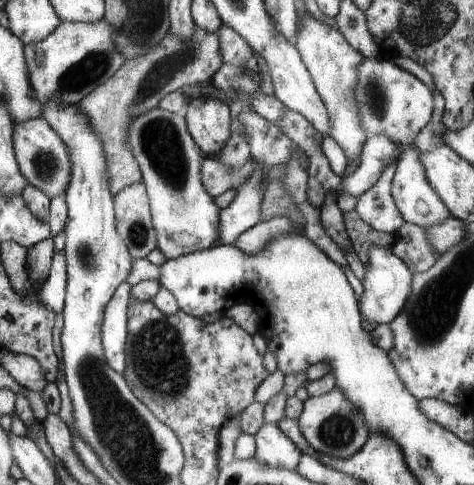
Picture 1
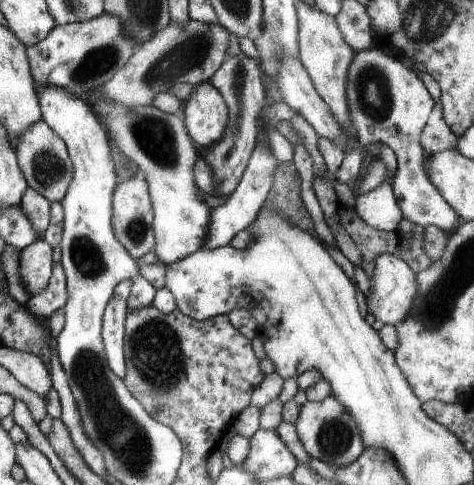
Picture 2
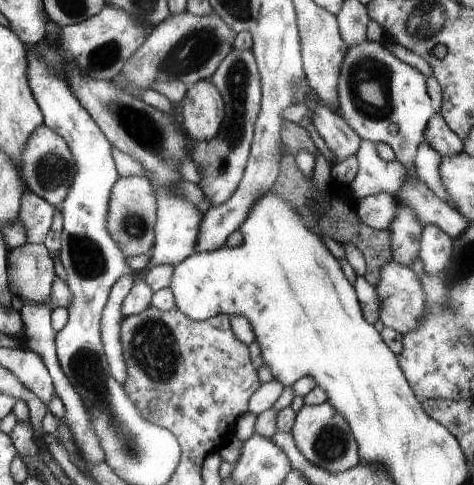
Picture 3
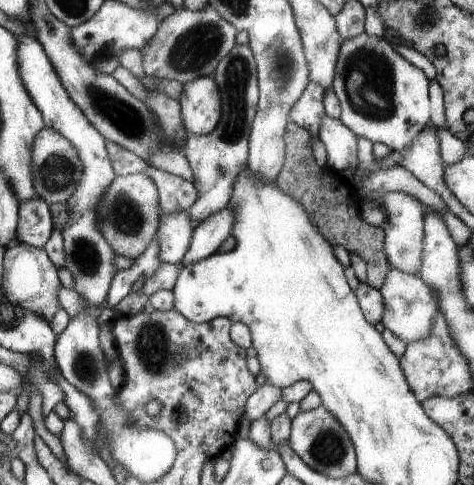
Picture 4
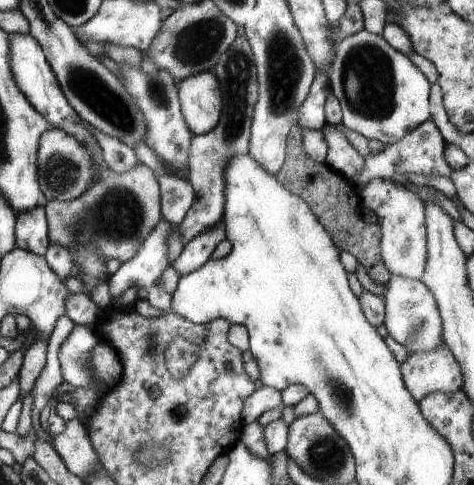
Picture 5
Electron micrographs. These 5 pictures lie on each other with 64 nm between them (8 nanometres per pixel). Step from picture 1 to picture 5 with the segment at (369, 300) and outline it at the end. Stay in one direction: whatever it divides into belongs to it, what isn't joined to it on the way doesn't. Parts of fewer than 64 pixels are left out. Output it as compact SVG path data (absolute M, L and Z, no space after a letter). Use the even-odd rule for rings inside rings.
M391 276L391 280L383 286L385 290L385 322L389 336L403 344L407 356L415 352L431 352L443 344L443 322L437 308L437 300L433 298L431 290L417 280L405 280L399 276Z

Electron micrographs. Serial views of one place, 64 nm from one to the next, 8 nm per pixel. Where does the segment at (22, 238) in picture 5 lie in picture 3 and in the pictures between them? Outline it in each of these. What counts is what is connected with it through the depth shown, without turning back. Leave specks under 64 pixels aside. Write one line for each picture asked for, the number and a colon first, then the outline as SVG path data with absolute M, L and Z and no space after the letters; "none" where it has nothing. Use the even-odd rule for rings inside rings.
3: M25 192L25 196L21 198L19 218L25 224L25 230L29 232L29 244L45 242L47 230L53 220L53 212L55 208L51 208L49 202L45 202L33 192Z
4: M33 198L29 202L19 204L19 226L17 226L17 242L27 244L33 248L43 248L49 240L49 234L53 230L49 204Z

